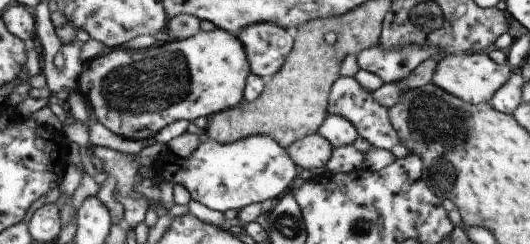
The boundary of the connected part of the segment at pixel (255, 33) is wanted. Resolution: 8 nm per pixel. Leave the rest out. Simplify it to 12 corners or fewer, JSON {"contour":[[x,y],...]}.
{"contour":[[274,24],[238,37],[253,72],[267,80],[285,67],[297,43]]}

